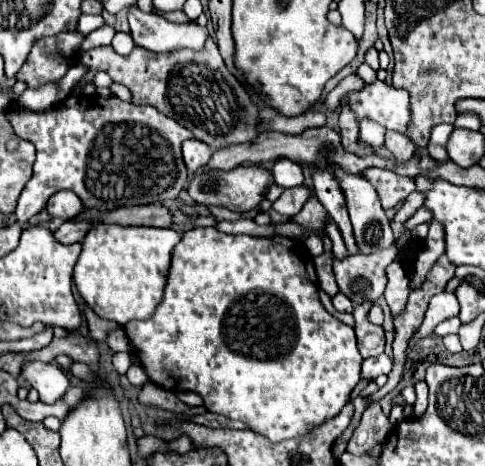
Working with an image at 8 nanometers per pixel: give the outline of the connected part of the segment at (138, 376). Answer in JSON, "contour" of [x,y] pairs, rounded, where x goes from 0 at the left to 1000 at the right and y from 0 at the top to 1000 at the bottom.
{"contour":[[[268,783],[268,792],[260,796],[260,809],[264,809],[264,818],[268,818],[272,826],[280,826],[280,830],[293,830],[297,822],[309,818],[305,805],[301,805],[301,796],[297,796],[289,783]]]}

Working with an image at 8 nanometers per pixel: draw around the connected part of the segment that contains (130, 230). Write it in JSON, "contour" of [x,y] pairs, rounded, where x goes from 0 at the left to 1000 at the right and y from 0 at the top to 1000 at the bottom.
{"contour":[[[194,483],[169,521],[169,543],[153,573],[153,607],[173,646],[223,689],[260,697],[272,685],[301,685],[334,646],[351,577],[355,534],[371,504],[355,491]]]}

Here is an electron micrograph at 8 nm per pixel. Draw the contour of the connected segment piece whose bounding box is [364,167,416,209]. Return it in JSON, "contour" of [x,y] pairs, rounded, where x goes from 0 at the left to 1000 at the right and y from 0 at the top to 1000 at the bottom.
{"contour":[[[767,358],[767,363],[751,367],[751,376],[775,401],[775,410],[784,418],[784,431],[788,431],[788,444],[796,444],[796,448],[829,436],[849,410],[858,410],[854,384],[825,380],[808,367]]]}

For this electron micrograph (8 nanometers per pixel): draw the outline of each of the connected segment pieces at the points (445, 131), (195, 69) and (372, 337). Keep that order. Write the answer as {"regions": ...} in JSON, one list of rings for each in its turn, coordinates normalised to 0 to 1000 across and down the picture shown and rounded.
{"regions":[[[[907,264],[907,268],[899,268],[899,273],[891,277],[887,307],[920,311],[920,303],[924,303],[924,290],[928,290],[928,281],[932,281],[932,277],[936,277],[936,268],[928,268],[928,264]]],[[[429,84],[412,109],[359,105],[351,114],[309,114],[305,105],[280,101],[268,118],[252,122],[235,105],[186,105],[165,127],[173,139],[181,139],[186,152],[148,204],[165,204],[173,178],[190,174],[202,152],[219,152],[231,174],[268,191],[276,225],[322,230],[392,277],[400,294],[433,311],[433,320],[507,307],[532,294],[532,234],[491,170],[466,148],[449,97],[437,84]]],[[[751,646],[726,667],[734,685],[730,710],[734,710],[738,749],[746,766],[775,766],[792,758],[792,706],[759,689],[759,667],[767,655],[771,655],[767,646]]]]}

